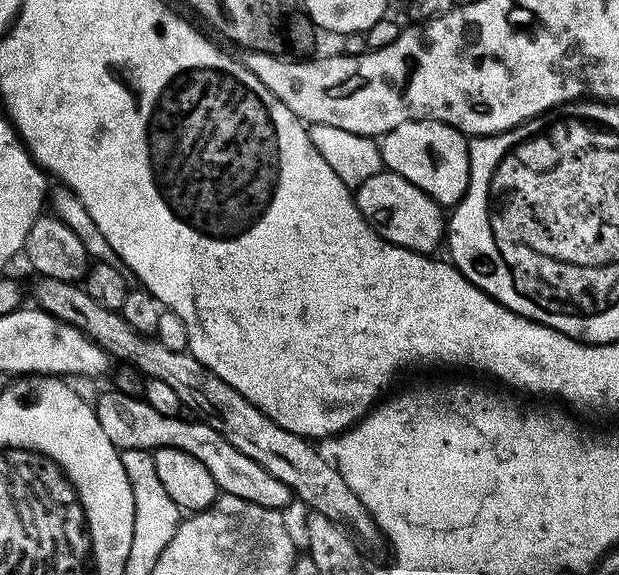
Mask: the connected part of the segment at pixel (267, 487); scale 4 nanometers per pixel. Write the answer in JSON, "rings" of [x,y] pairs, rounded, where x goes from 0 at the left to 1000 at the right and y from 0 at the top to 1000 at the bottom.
{"rings":[[[178,680],[166,683],[160,692],[152,692],[150,710],[157,722],[157,736],[163,736],[163,744],[170,748],[170,757],[176,757],[176,770],[183,770],[186,779],[197,784],[200,781],[234,781],[249,784],[254,781],[284,781],[299,784],[299,791],[312,791],[325,805],[331,805],[331,814],[338,817],[338,826],[344,826],[344,840],[351,840],[355,859],[368,857],[383,868],[402,868],[402,875],[415,875],[422,882],[435,882],[452,889],[462,887],[462,878],[473,871],[473,859],[454,833],[446,833],[422,812],[422,805],[409,805],[402,791],[389,791],[376,770],[370,770],[352,753],[342,739],[336,739],[326,729],[309,729],[315,732],[300,732],[296,725],[275,725],[270,718],[262,718],[257,711],[249,711],[237,697],[229,697],[229,689],[213,687],[210,683],[194,683]]]}

